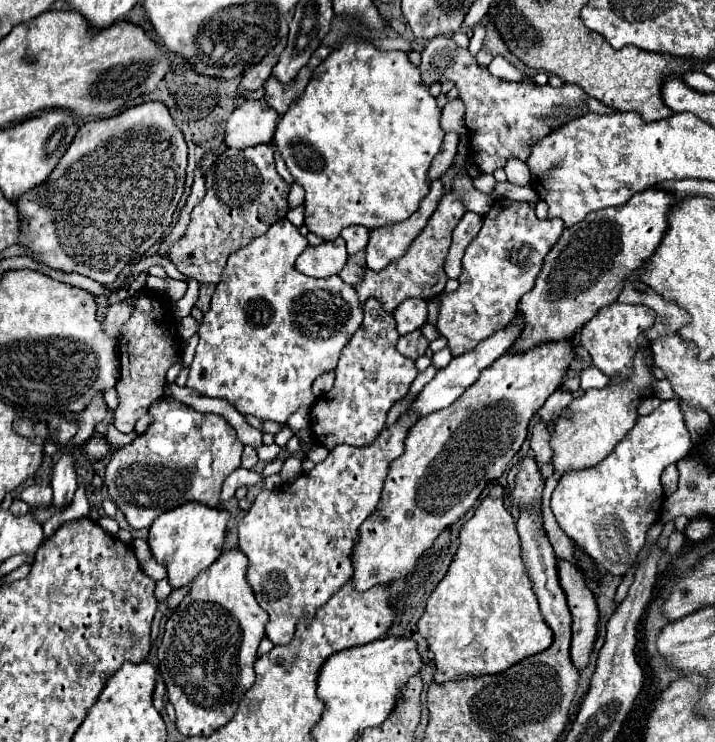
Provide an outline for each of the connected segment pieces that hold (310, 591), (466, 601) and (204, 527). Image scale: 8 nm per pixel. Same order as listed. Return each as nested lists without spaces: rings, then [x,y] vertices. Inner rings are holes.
[[[399,417],[367,447],[335,447],[325,461],[315,465],[309,473],[297,477],[293,483],[285,483],[275,491],[261,491],[253,501],[253,507],[239,521],[239,551],[243,551],[249,561],[247,581],[257,597],[257,603],[269,613],[267,637],[275,645],[287,645],[295,633],[297,619],[303,615],[313,617],[315,611],[351,579],[351,551],[359,539],[359,525],[377,507],[389,463],[403,453],[403,439],[409,429],[411,425]]]
[[[495,483],[489,495],[481,501],[475,515],[463,525],[459,537],[461,545],[453,557],[453,563],[447,575],[443,577],[443,581],[431,593],[425,613],[417,623],[419,633],[427,639],[429,649],[435,653],[437,683],[501,673],[511,665],[523,661],[525,657],[549,649],[553,643],[553,631],[545,623],[539,611],[533,583],[521,559],[521,541],[515,529],[515,519],[505,509],[503,497],[505,497],[505,489],[499,483]]]
[[[187,503],[159,515],[149,529],[149,547],[159,563],[165,563],[169,573],[169,583],[173,587],[183,587],[193,581],[203,569],[207,569],[223,551],[225,525],[229,521],[229,511],[211,509],[199,503]]]

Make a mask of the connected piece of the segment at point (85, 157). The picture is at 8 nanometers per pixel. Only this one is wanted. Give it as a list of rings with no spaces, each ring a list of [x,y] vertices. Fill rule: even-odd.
[[[159,101],[141,103],[109,119],[87,121],[79,127],[51,177],[39,189],[19,197],[19,205],[15,205],[23,237],[19,237],[19,245],[33,251],[33,259],[47,269],[79,273],[101,285],[111,285],[123,267],[137,261],[165,235],[183,195],[185,167],[187,143],[167,105]]]

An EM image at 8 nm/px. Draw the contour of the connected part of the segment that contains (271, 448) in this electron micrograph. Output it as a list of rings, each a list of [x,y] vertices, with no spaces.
[[[271,443],[271,445],[259,445],[255,451],[257,451],[257,457],[259,457],[261,461],[273,461],[273,459],[279,457],[281,447],[277,447],[275,443]]]

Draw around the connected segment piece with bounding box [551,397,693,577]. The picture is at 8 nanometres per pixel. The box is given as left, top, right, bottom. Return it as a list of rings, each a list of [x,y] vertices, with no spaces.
[[[679,399],[663,401],[653,413],[639,417],[633,429],[615,445],[613,453],[607,455],[593,467],[569,471],[559,479],[559,485],[551,497],[551,511],[565,531],[569,539],[573,539],[589,557],[593,557],[599,565],[603,565],[611,575],[623,577],[633,563],[637,561],[639,551],[645,547],[649,527],[659,519],[661,505],[663,505],[663,487],[661,487],[661,473],[667,465],[677,463],[681,457],[689,455],[693,443],[689,439],[689,431],[685,427],[683,411]]]

